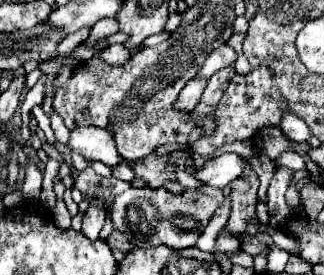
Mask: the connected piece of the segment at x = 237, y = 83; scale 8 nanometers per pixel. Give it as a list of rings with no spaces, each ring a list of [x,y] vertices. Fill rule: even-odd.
[[[260,65],[260,67],[252,69],[248,75],[236,73],[230,79],[228,89],[224,91],[224,97],[220,99],[216,113],[212,115],[216,129],[210,135],[202,135],[198,141],[194,141],[190,145],[190,149],[192,149],[192,153],[198,153],[202,157],[212,157],[226,143],[250,141],[264,127],[278,127],[280,121],[282,121],[282,115],[286,111],[290,111],[288,99],[274,85],[274,73],[272,73],[270,67]]]

